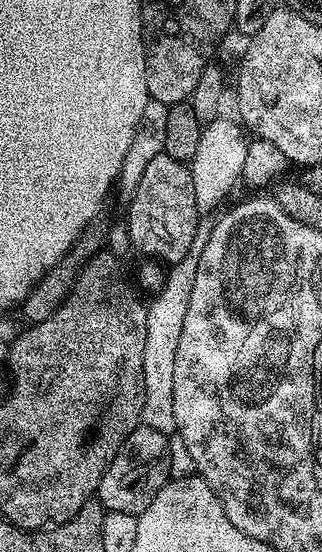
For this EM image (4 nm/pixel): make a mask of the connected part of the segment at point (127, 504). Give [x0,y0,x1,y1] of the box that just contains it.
[95,427,171,513]

